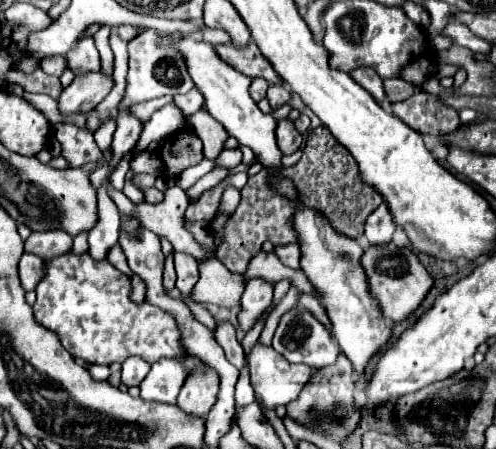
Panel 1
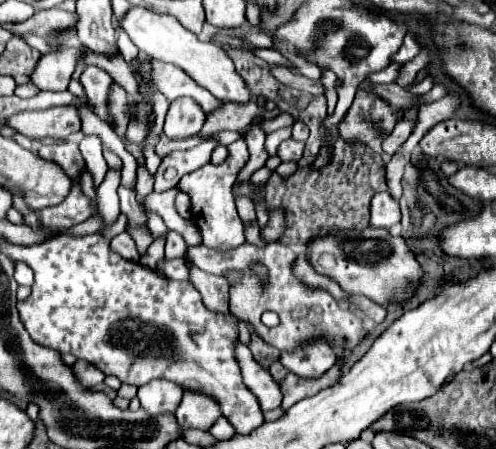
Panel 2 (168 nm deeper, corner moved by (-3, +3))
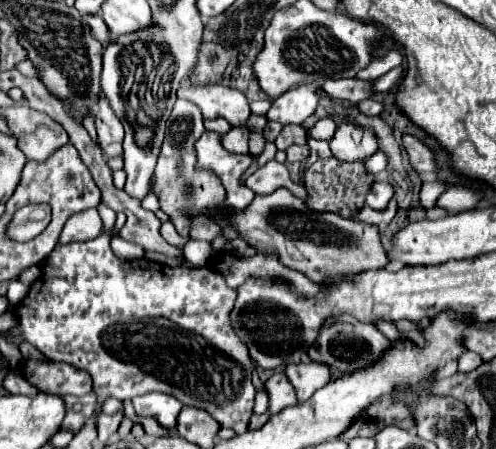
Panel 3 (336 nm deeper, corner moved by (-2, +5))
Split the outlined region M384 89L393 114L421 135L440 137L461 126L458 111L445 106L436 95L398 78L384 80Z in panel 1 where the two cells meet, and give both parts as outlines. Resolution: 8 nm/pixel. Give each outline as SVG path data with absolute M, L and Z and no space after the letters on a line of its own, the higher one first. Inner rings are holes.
M388 78L384 80L384 89L387 100L393 105L402 100L407 100L407 98L417 93L420 88L398 78Z
M419 89L417 93L392 105L393 114L421 135L444 136L461 126L458 111L445 106L436 98Z

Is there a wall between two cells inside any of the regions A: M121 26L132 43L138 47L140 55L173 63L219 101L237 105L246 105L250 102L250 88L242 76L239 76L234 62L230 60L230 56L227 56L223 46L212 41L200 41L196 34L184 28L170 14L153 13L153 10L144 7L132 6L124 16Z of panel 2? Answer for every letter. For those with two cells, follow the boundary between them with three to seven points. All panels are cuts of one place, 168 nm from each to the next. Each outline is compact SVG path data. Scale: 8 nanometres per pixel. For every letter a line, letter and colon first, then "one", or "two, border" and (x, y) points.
A: one

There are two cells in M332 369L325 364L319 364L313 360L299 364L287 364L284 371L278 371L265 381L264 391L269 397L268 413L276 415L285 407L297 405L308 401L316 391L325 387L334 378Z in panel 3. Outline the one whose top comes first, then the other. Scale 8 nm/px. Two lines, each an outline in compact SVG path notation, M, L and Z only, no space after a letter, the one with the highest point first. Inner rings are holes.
M313 360L299 364L287 364L283 371L295 388L298 404L308 401L316 391L325 387L334 378L332 369Z
M280 370L274 373L272 377L265 381L264 385L264 391L269 397L269 414L276 415L285 407L298 404L295 388L289 382L285 372Z

